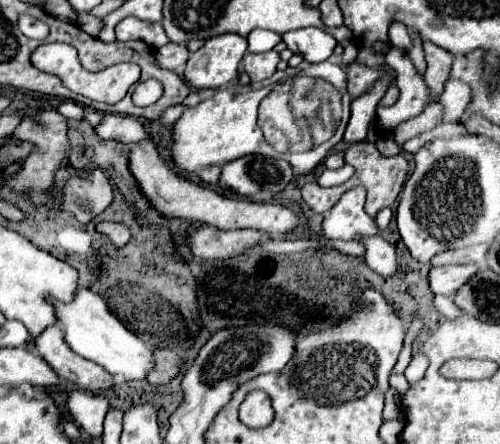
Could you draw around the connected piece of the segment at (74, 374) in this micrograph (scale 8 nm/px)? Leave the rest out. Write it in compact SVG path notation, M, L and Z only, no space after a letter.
M58 324L46 328L36 338L36 348L60 378L80 386L82 390L100 392L110 390L114 386L114 378L106 370L102 370L102 366L72 352Z

